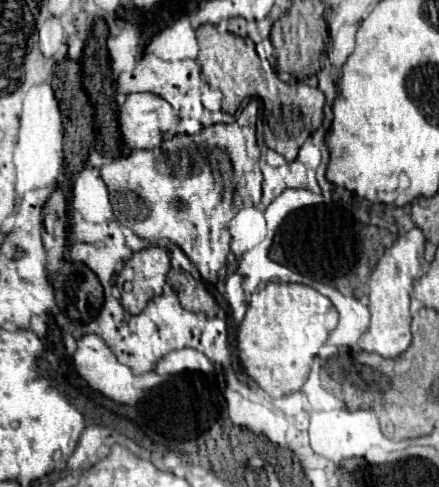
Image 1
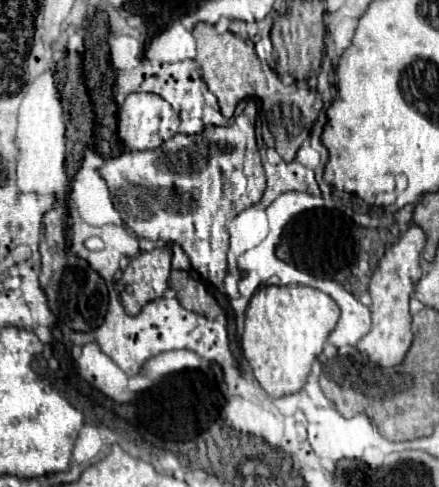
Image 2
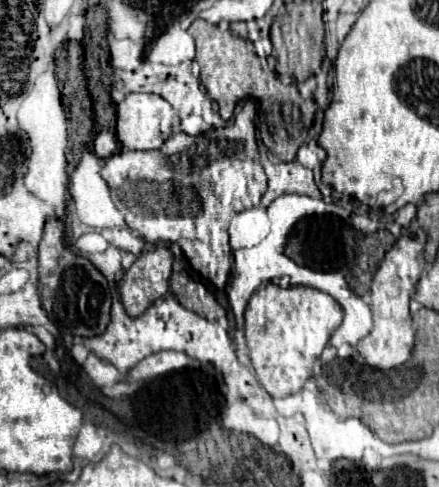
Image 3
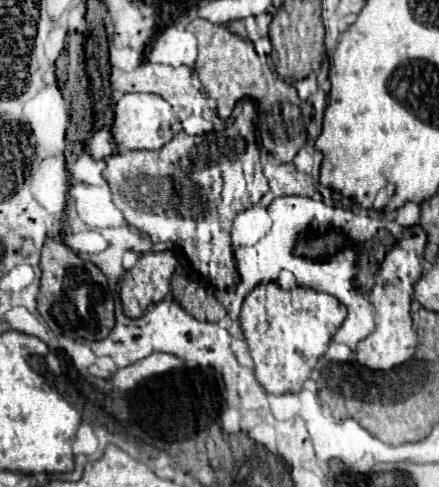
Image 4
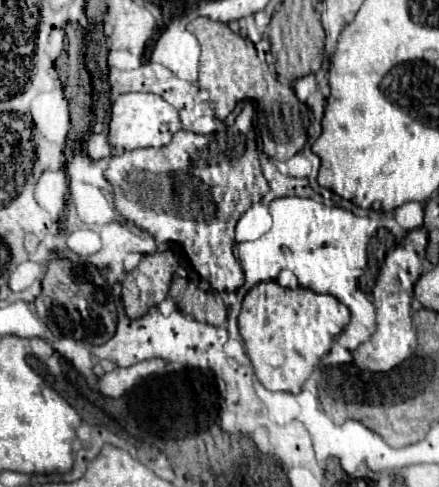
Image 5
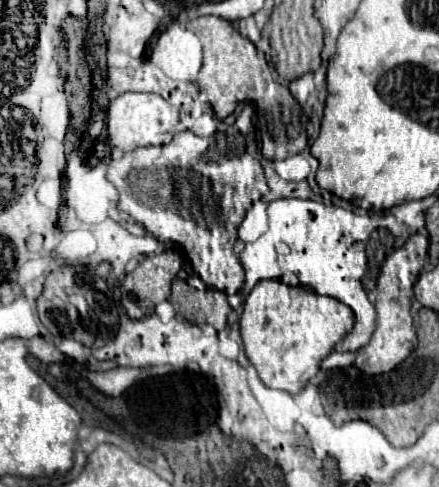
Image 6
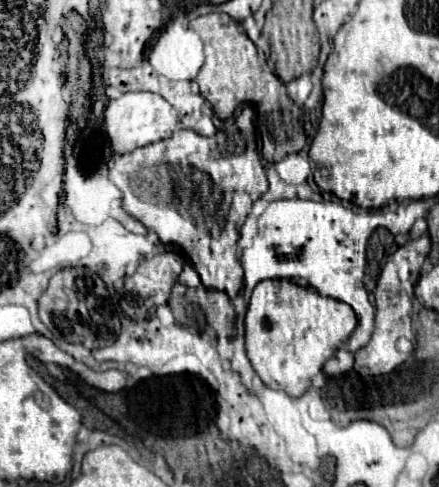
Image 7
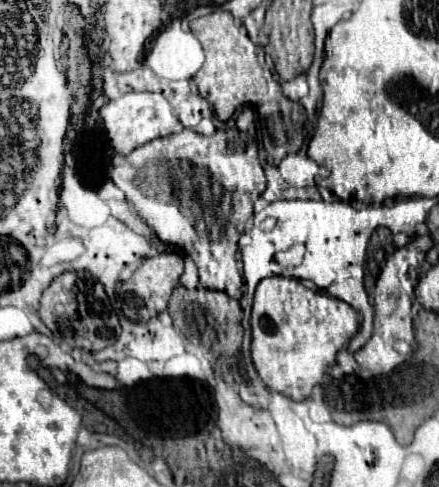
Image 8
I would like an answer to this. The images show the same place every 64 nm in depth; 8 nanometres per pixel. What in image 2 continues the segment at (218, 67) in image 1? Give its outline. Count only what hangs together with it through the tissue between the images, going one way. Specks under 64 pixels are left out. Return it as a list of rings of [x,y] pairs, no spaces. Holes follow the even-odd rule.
[[[204,22],[196,24],[192,34],[198,44],[196,62],[202,68],[202,78],[208,84],[208,90],[218,96],[220,112],[226,118],[232,118],[238,102],[244,98],[254,98],[258,94],[256,90],[260,86],[264,86],[264,72],[262,72],[260,60],[254,52],[254,44],[232,32],[218,34],[212,24],[204,24]]]

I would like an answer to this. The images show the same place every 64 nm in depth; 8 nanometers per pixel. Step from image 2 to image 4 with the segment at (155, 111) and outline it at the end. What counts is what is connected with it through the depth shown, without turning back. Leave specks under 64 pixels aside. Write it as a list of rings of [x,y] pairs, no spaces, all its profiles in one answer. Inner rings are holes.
[[[124,94],[114,110],[112,138],[126,150],[158,150],[182,130],[172,106],[158,94]]]

